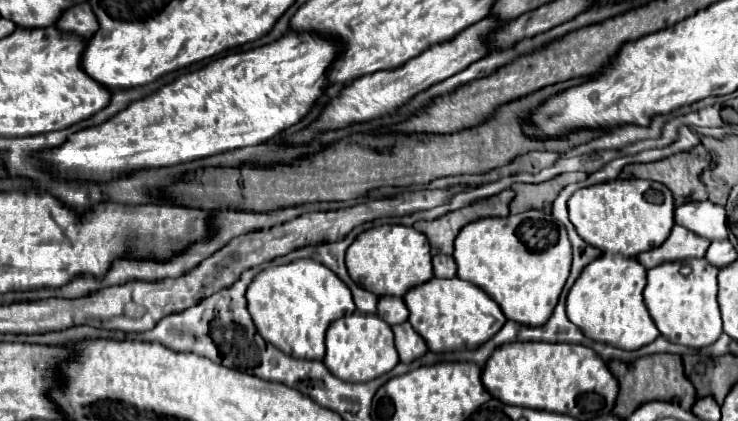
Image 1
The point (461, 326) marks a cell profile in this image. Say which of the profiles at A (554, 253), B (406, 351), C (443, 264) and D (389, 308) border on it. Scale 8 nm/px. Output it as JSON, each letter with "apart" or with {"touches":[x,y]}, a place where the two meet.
{"A":{"touches":[486,293]},"B":{"touches":[418,334]},"C":{"touches":[445,278]},"D":{"touches":[406,307]}}

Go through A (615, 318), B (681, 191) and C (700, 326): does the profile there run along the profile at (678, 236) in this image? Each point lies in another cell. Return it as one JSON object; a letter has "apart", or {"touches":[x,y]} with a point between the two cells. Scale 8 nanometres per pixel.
{"A":{"touches":[641,263]},"B":"apart","C":{"touches":[687,259]}}

